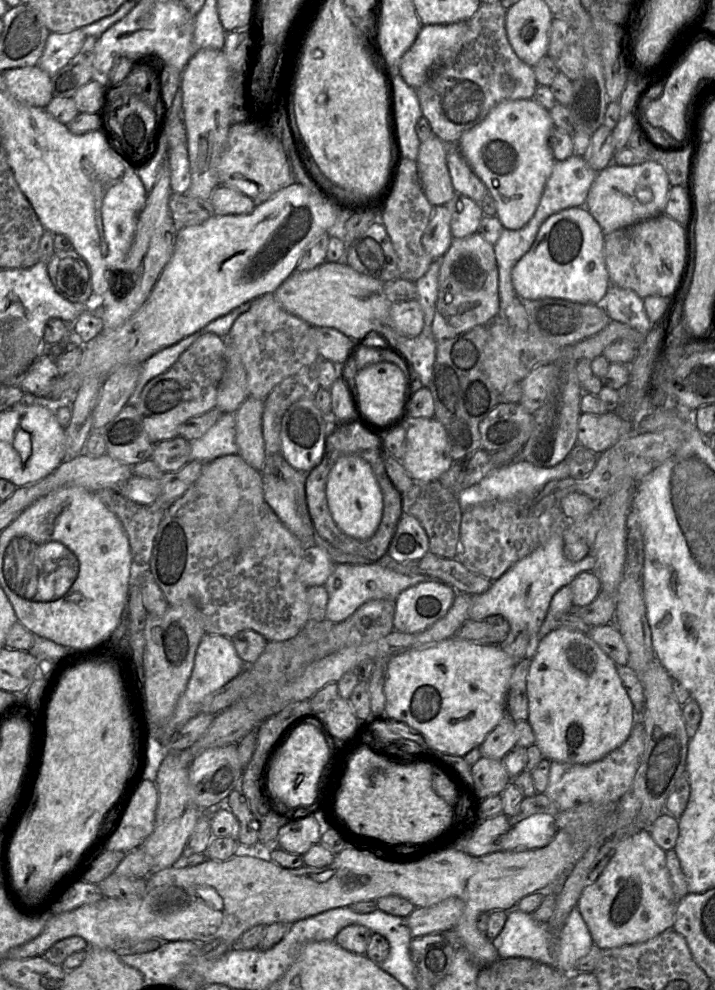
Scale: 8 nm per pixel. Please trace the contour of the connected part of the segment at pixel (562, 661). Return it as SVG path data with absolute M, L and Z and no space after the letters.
M557 628L549 632L539 641L538 648L531 658L531 665L527 676L527 695L529 706L528 722L534 731L535 743L540 748L543 756L550 761L575 764L588 764L598 761L627 740L635 721L638 719L638 714L635 712L633 703L619 676L617 664L594 640L587 634L579 631Z

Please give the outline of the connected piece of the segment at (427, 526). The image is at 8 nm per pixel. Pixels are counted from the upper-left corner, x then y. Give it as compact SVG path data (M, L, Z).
M439 481L415 482L402 494L403 513L415 517L424 528L429 539L429 552L442 558L456 559L460 539L462 510L457 495L444 488Z

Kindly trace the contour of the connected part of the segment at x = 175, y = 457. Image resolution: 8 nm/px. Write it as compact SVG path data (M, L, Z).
M181 436L154 443L153 460L164 472L175 472L190 461L190 441Z

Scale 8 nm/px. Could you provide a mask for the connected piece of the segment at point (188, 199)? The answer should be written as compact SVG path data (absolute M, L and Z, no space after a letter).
M172 192L169 197L169 208L179 228L202 224L216 215L210 200L192 197L189 194Z

